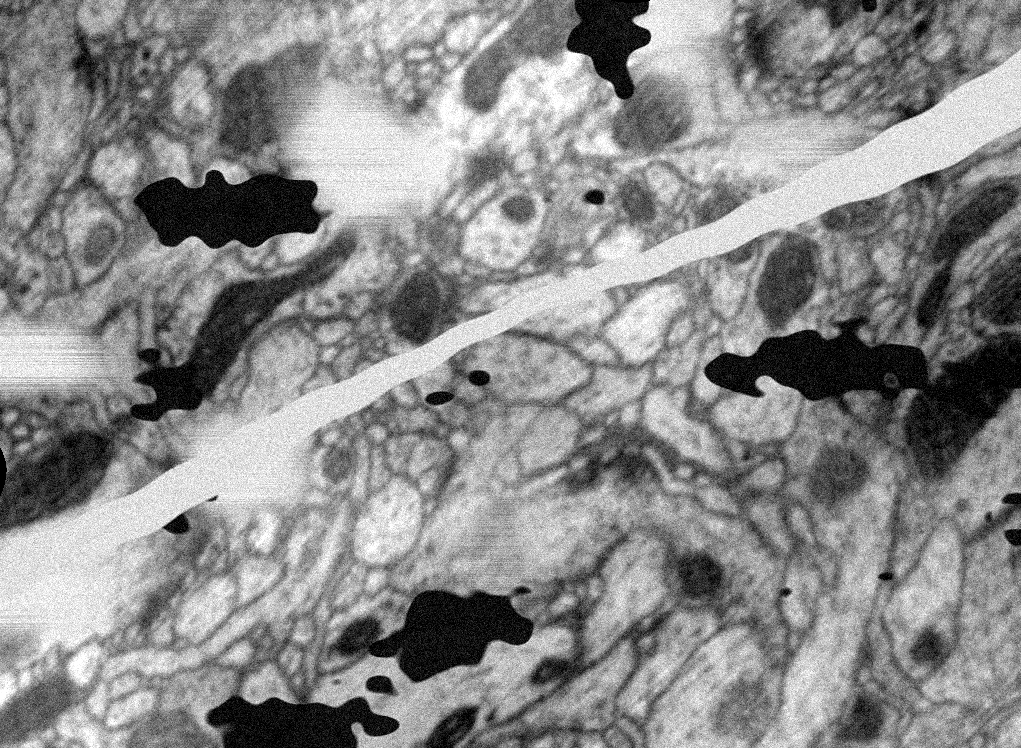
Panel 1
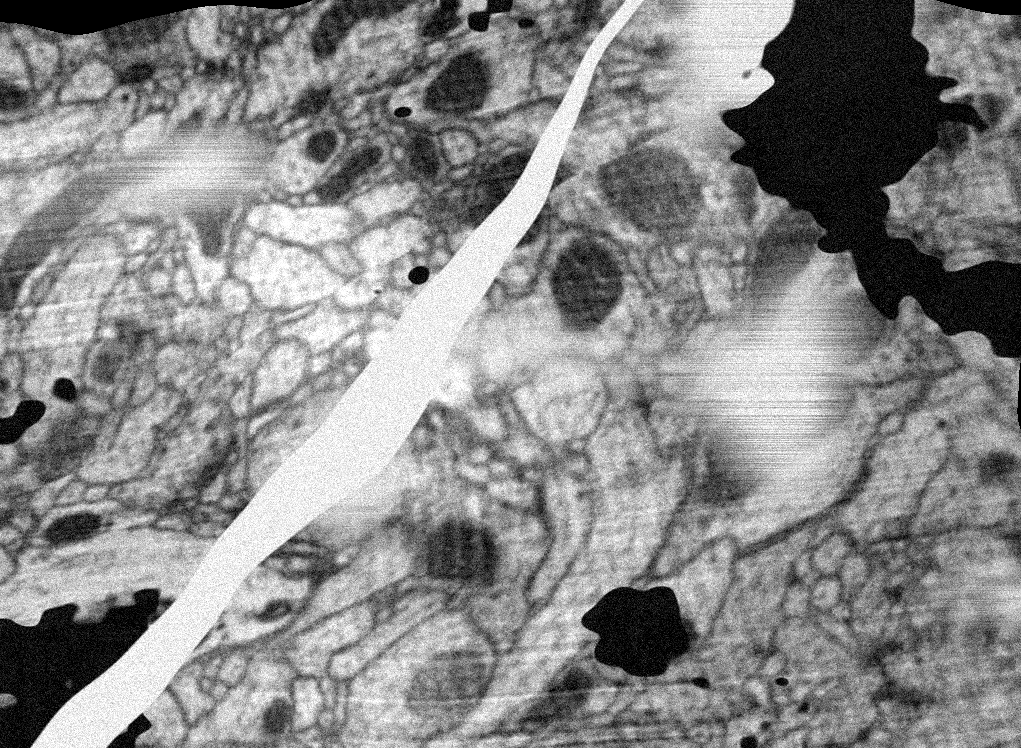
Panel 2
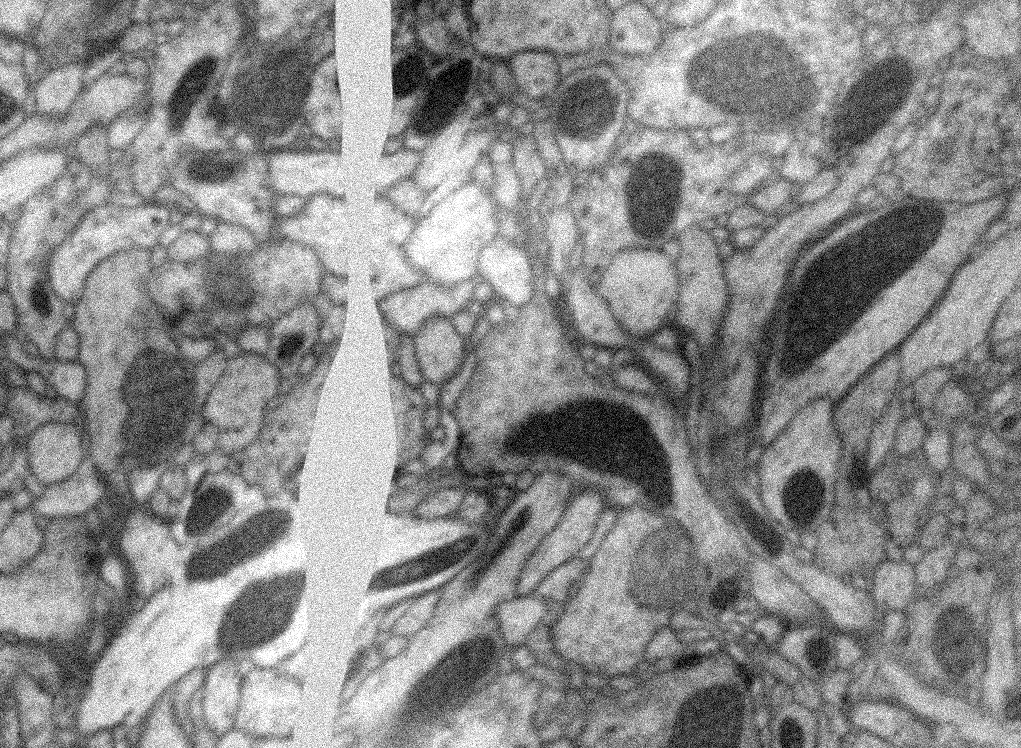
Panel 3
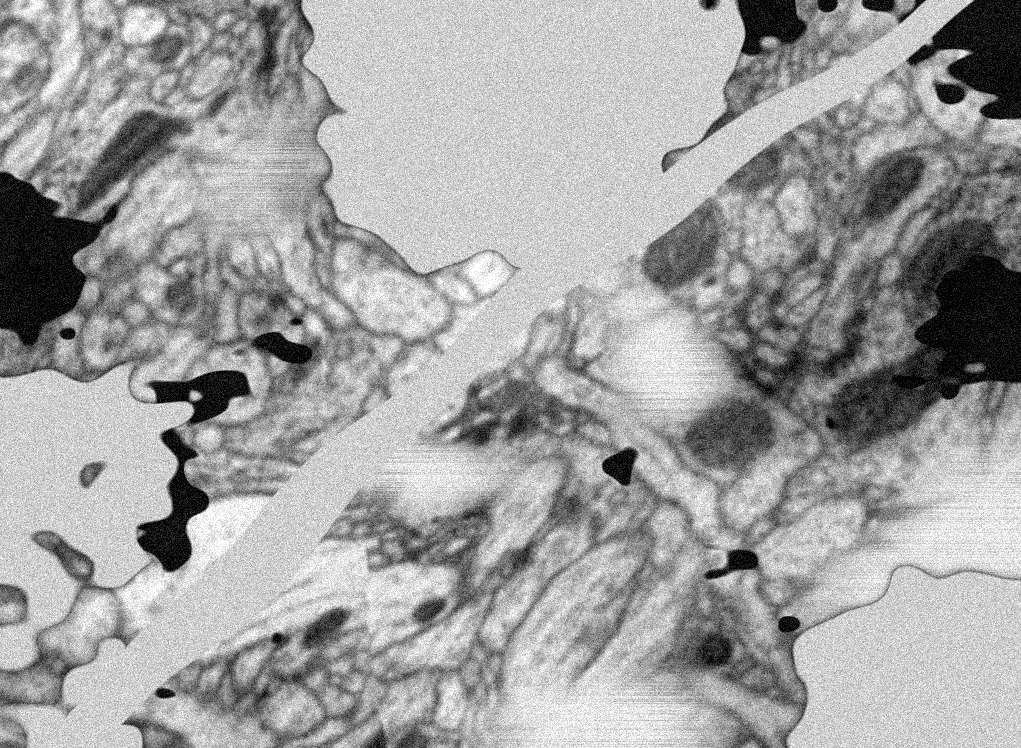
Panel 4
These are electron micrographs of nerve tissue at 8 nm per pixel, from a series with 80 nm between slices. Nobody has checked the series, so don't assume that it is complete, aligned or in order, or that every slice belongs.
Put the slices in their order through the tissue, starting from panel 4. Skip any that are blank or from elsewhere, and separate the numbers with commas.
4, 1, 2, 3

